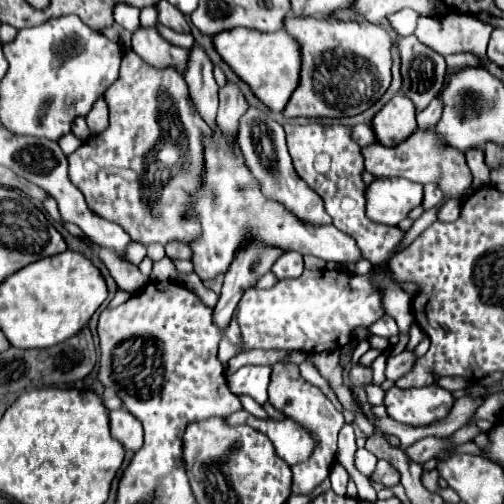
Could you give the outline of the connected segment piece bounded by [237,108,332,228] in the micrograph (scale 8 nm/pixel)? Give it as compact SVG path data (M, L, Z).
M249 108L241 118L237 140L239 140L241 154L245 158L245 166L249 168L249 172L253 172L253 178L261 184L261 192L265 192L265 196L269 196L271 200L277 200L279 204L285 204L285 208L289 208L299 220L305 220L305 224L311 222L315 228L321 224L332 224L332 218L325 212L321 196L313 192L301 180L301 176L295 174L291 156L285 144L285 130L279 122L259 112L257 108Z

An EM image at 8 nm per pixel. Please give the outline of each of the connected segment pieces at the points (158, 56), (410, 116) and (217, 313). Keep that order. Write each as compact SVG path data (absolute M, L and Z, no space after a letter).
M139 28L133 34L133 50L153 68L177 68L185 76L189 64L189 50L163 40L155 28Z
M393 96L371 120L375 140L383 146L403 142L415 128L415 106L407 96Z
M241 248L241 252L237 252L233 264L229 266L229 272L225 274L221 298L213 310L213 322L221 330L227 328L237 308L237 300L241 300L243 292L255 288L257 282L267 272L271 272L273 264L277 262L277 256L285 252L287 250L281 248Z

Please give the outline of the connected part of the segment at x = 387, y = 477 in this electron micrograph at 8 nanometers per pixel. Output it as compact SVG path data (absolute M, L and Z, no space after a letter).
M379 460L371 480L373 482L385 482L385 486L395 486L401 482L401 476L397 476L397 470L387 460Z

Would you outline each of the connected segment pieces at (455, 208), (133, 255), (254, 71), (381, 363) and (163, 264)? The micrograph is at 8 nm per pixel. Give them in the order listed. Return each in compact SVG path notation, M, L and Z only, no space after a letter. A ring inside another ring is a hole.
M447 200L441 208L439 208L439 212L437 212L437 220L439 222L455 222L457 220L457 216L459 216L459 200Z
M131 242L129 248L127 248L127 260L131 260L131 264L135 264L135 266L141 264L141 260L145 258L145 254L147 254L147 248L141 246L141 244L137 244L137 242Z
M233 28L213 36L213 44L219 56L271 112L281 112L285 108L291 92L297 88L301 68L299 44L285 30L261 34L257 30Z
M383 352L383 354L379 354L377 358L375 358L375 362L371 364L371 368L373 368L373 384L381 384L385 378L383 378L383 370L385 370L385 362L387 362L387 352Z
M163 258L159 262L153 264L153 274L151 274L151 280L177 280L177 268L173 264L171 258Z

